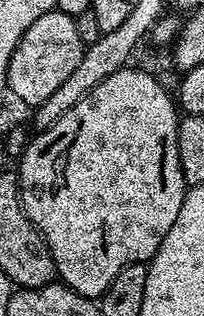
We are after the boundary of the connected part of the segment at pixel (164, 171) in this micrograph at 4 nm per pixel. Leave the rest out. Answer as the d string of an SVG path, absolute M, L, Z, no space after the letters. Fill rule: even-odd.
M129 69L116 70L111 76L107 76L107 80L103 80L103 84L95 84L95 88L91 88L91 92L87 92L87 96L83 96L83 100L79 100L79 104L75 104L75 108L63 112L63 116L59 116L59 120L55 120L55 124L51 124L51 128L30 137L29 144L19 159L21 203L25 209L25 215L33 221L51 252L53 263L57 269L57 278L75 292L82 294L83 297L94 300L100 299L101 295L107 292L111 280L115 280L115 276L119 276L119 272L123 272L123 268L136 262L148 263L149 259L155 256L159 244L163 244L163 236L167 236L167 232L171 232L171 224L175 224L175 216L179 216L179 208L183 208L187 189L177 147L178 103L175 101L174 95L172 98L165 91L164 84L155 75L148 74L145 70Z

